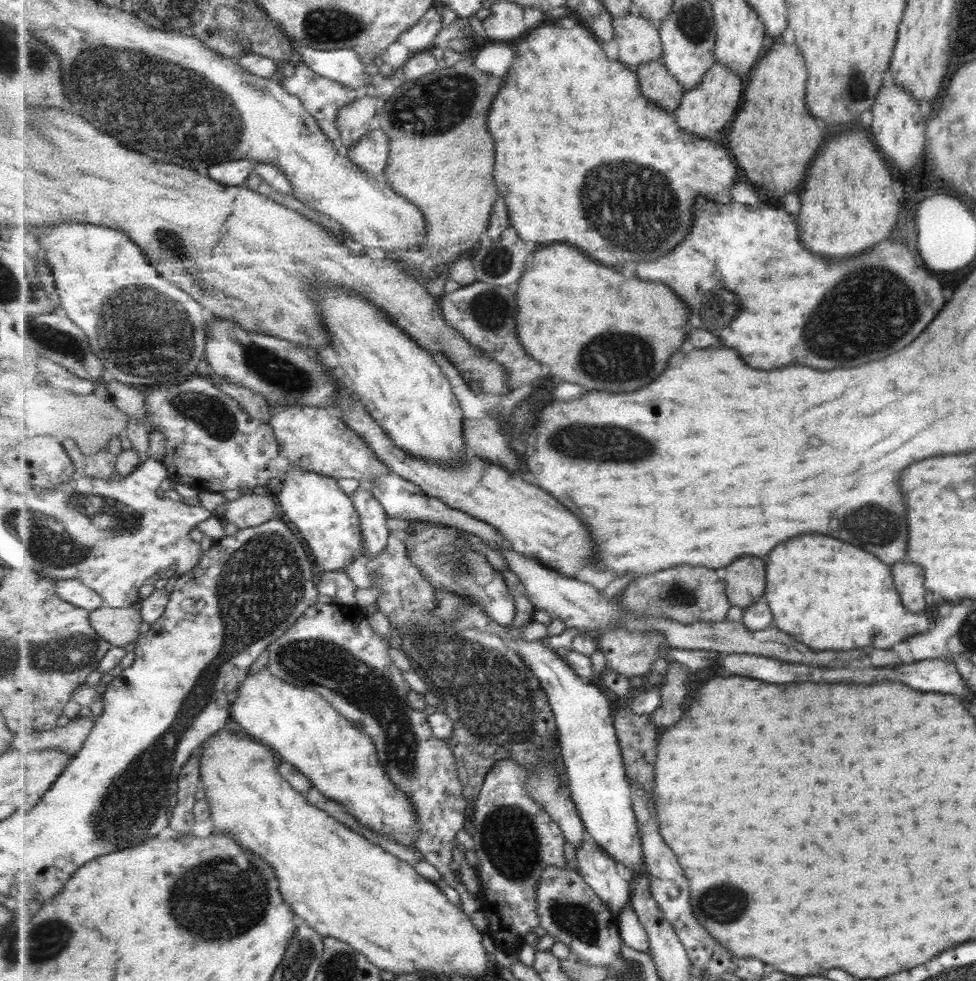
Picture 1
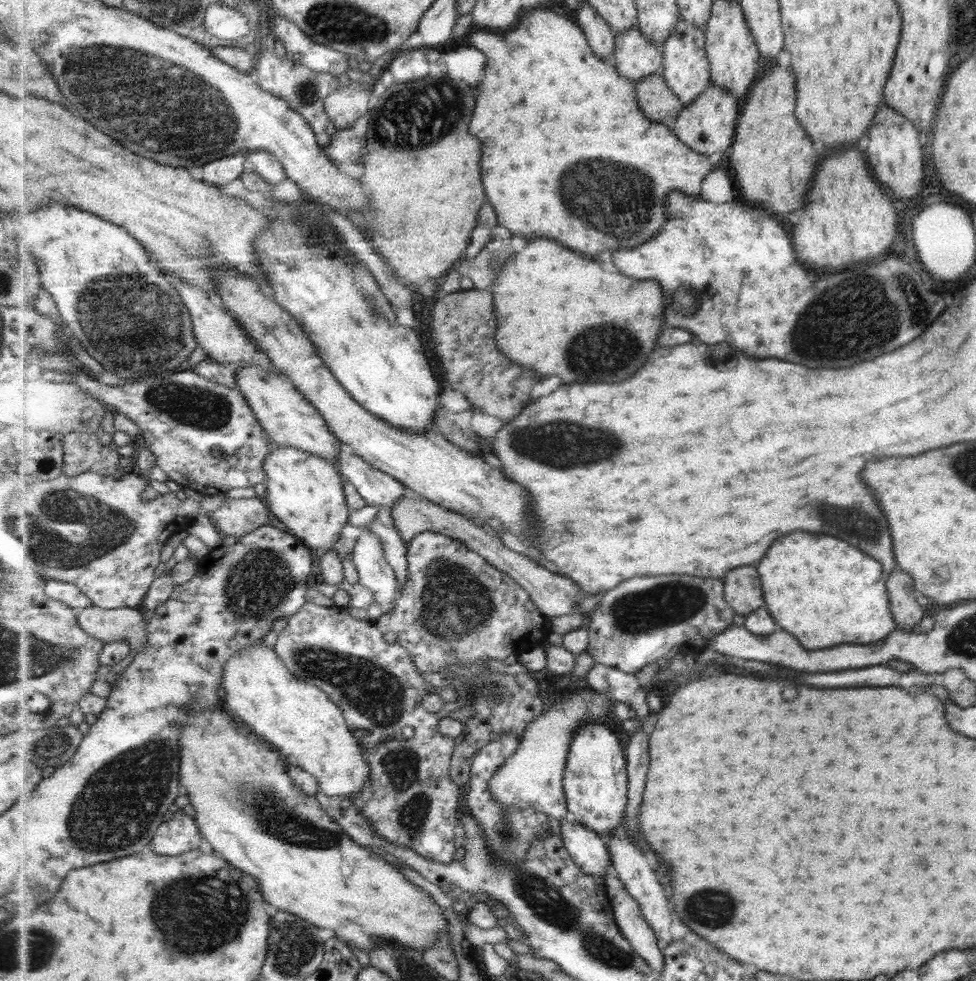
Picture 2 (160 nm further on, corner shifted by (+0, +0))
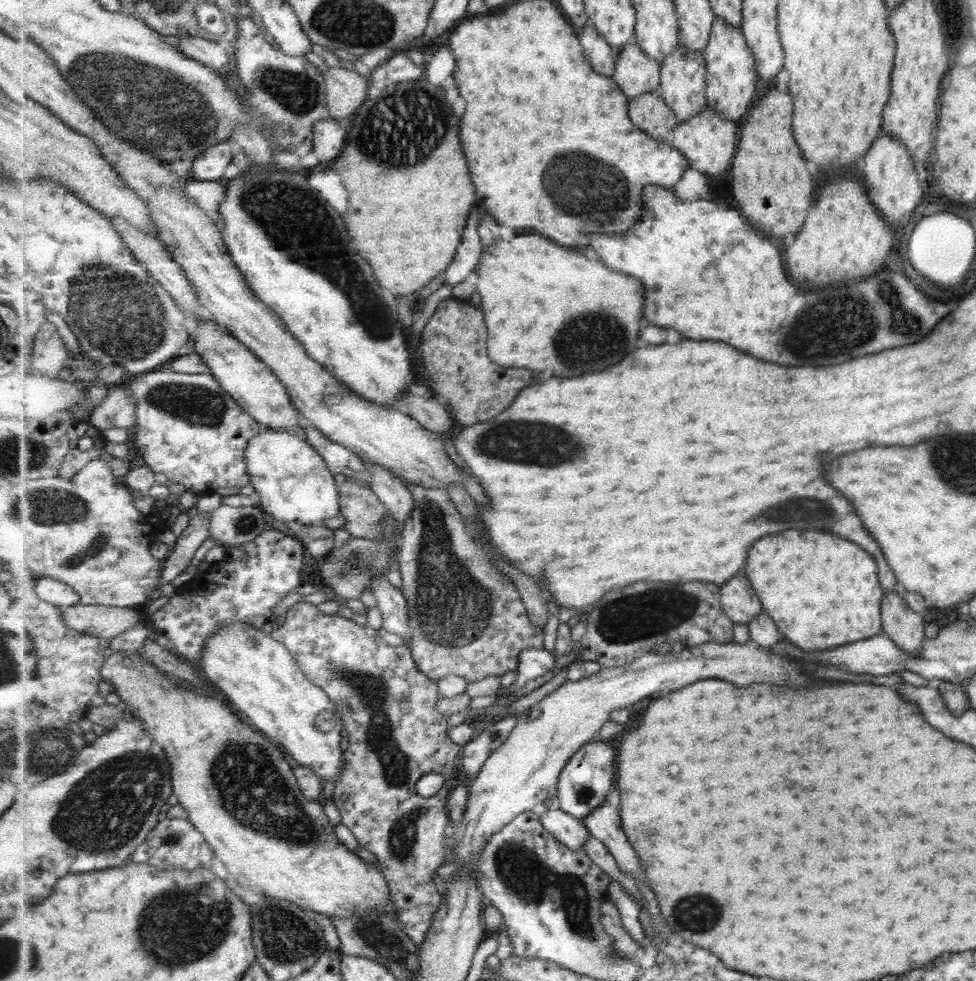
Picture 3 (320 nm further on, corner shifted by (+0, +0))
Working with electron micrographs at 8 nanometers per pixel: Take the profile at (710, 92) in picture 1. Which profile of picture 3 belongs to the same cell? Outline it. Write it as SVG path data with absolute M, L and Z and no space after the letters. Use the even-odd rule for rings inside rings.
M707 106L691 120L680 122L675 127L670 141L675 148L685 154L685 157L689 158L692 169L711 176L711 181L719 184L721 174L731 166L738 149L737 127L739 127L738 123L729 120L727 116L722 116L715 108Z

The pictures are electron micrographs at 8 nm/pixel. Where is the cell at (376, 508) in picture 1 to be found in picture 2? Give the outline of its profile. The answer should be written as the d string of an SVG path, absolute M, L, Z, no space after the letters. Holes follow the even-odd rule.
M368 528L354 545L353 562L358 572L359 583L375 593L376 602L383 612L395 610L400 592L398 576L386 559L383 543Z

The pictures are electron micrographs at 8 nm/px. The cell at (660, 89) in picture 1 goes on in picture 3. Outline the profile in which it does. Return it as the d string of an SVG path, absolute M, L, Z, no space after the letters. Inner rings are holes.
M658 91L630 99L629 114L637 128L657 140L671 139L675 127L680 123L676 112L665 104L664 97Z

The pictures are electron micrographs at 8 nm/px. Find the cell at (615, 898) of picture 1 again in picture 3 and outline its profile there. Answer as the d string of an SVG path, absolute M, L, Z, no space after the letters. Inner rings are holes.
M562 808L555 810L538 809L544 827L553 833L557 840L568 845L574 851L583 851L584 844L588 841L590 832L580 818L565 812Z

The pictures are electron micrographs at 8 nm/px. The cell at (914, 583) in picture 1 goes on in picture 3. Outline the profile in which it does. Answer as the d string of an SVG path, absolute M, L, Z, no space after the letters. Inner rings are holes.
M889 590L885 592L880 602L880 623L881 634L889 637L889 640L901 649L903 653L909 655L917 655L921 649L921 641L923 641L924 622L921 613L917 613L909 609L902 599L901 590Z

